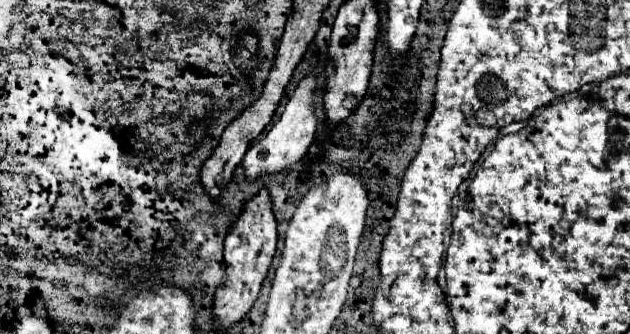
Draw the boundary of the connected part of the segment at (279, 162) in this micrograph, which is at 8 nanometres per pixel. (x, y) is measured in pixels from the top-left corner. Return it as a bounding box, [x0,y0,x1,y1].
[242,75,318,181]

